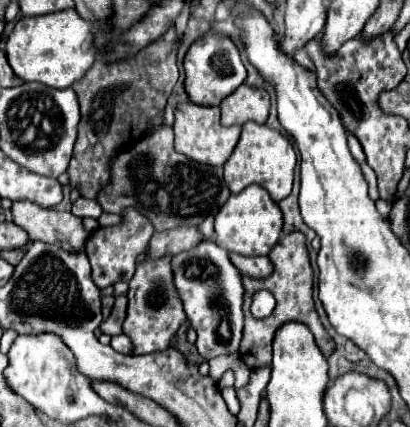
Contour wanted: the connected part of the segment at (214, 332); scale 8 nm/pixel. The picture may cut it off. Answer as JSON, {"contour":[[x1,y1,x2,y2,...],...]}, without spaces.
{"contour":[[204,241,190,251,184,251,170,261,174,273,174,285,184,305,190,327,196,329,196,349,204,359,218,355,230,355,238,351,242,339,242,295,240,271,230,263,228,253,212,241]]}

